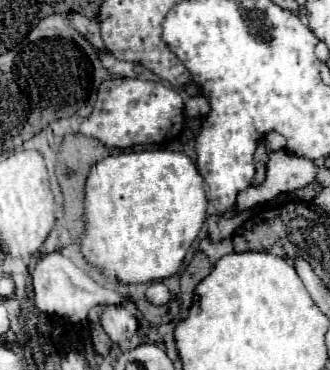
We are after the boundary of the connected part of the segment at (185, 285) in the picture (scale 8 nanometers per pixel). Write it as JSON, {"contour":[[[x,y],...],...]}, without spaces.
{"contour":[[[196,252],[194,260],[188,264],[186,272],[182,274],[180,278],[180,298],[182,298],[182,308],[188,310],[192,306],[192,300],[194,300],[194,288],[210,274],[210,264],[208,264],[208,258],[206,254],[202,252]]]}

